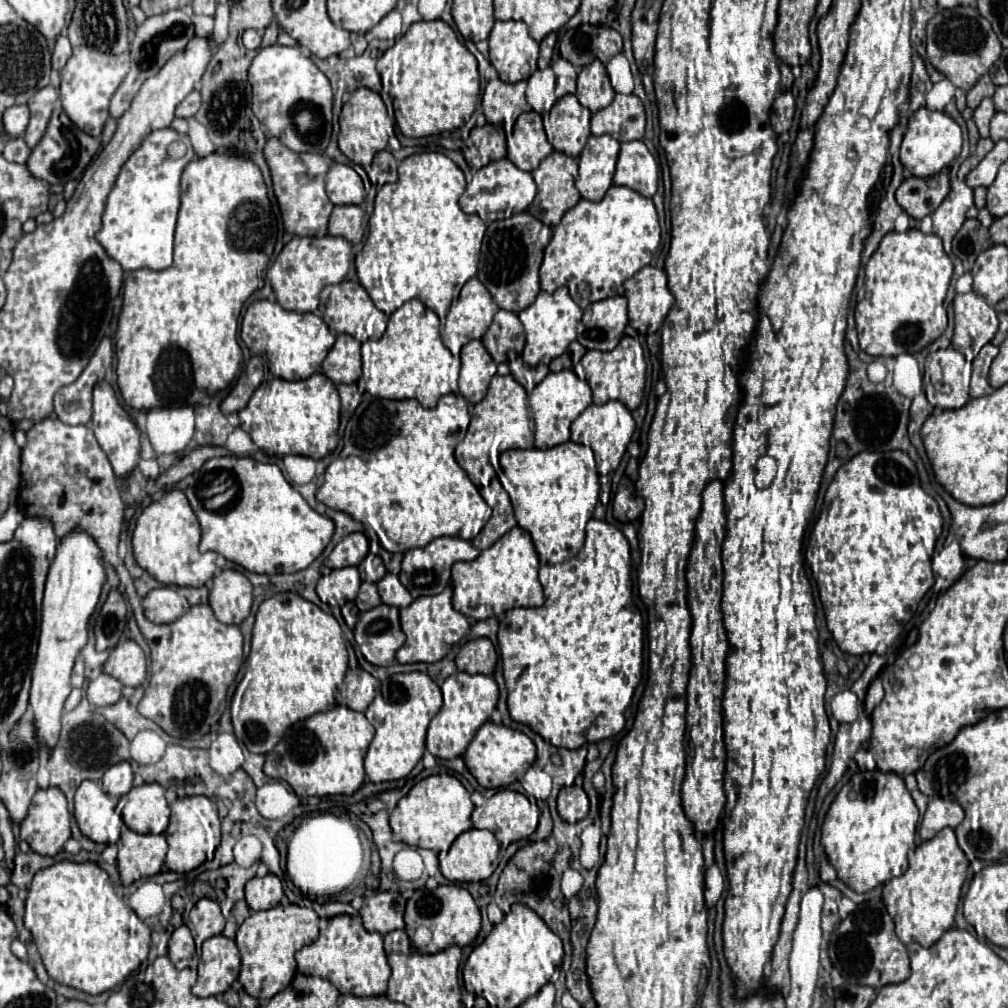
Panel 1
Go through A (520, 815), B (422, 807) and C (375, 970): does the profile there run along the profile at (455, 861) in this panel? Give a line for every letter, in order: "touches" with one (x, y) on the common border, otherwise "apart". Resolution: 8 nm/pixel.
A: touches (488, 830)
B: touches (453, 841)
C: apart

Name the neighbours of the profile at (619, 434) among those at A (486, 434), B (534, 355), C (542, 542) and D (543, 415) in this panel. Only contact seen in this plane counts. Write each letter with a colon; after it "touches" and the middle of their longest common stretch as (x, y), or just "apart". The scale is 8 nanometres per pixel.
A: apart
B: apart
C: touches (592, 451)
D: touches (574, 420)

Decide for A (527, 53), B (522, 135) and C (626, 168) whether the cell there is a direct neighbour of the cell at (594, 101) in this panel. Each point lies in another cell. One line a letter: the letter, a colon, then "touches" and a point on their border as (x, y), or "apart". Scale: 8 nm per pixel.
A: apart
B: apart
C: apart

